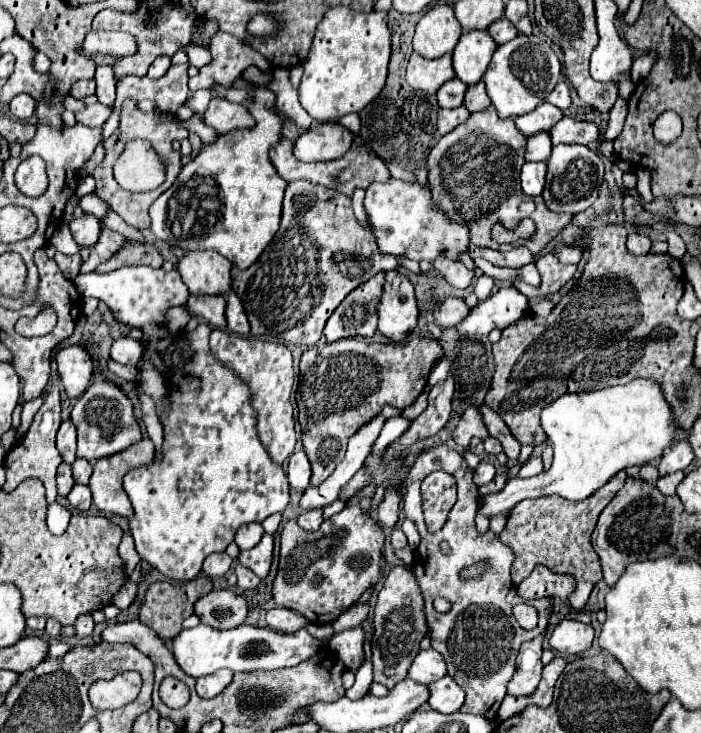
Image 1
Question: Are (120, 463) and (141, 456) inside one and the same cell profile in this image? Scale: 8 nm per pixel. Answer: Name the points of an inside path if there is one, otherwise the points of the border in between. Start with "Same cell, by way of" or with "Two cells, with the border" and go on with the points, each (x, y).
Same cell, by way of (131, 461)

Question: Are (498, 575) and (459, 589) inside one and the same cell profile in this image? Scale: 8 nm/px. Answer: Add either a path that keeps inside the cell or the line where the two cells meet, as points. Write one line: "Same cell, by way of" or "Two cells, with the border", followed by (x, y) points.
Same cell, by way of (479, 586)

